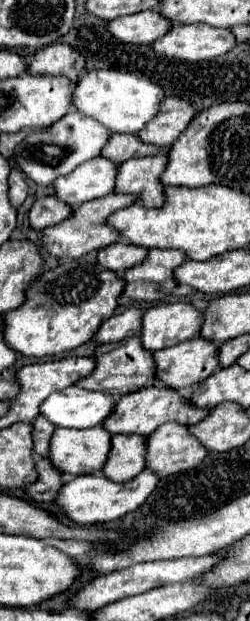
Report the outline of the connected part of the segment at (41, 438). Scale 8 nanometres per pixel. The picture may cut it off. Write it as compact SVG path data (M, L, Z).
M38 415L32 425L34 425L34 453L36 453L36 461L38 461L42 457L48 457L48 443L52 439L56 425L48 423L48 419L44 419L42 415Z

